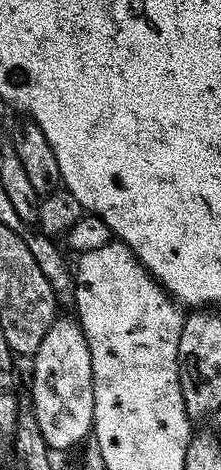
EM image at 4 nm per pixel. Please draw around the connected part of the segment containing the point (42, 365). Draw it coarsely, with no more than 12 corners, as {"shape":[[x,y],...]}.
{"shape":[[60,317],[31,358],[28,394],[47,448],[95,426],[91,352]]}

